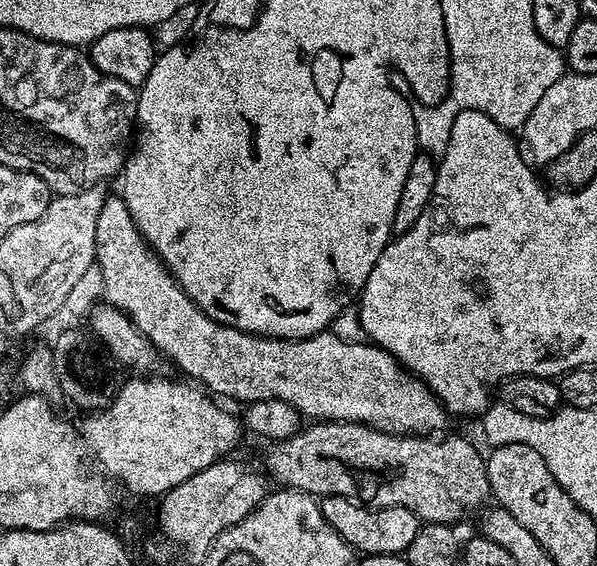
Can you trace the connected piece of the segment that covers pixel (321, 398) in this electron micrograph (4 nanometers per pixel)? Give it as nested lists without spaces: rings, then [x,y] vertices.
[[[120,197],[106,198],[103,209],[99,209],[99,222],[95,225],[95,253],[95,265],[103,273],[104,302],[118,307],[135,324],[139,333],[155,345],[157,352],[168,362],[170,359],[185,374],[182,376],[188,377],[206,392],[238,399],[241,405],[278,399],[313,421],[362,423],[392,435],[432,436],[446,430],[445,406],[433,396],[423,380],[410,375],[382,347],[368,341],[342,339],[329,329],[306,339],[272,339],[228,327],[207,317],[207,313],[191,301],[189,294],[178,285],[176,277],[146,243]]]

